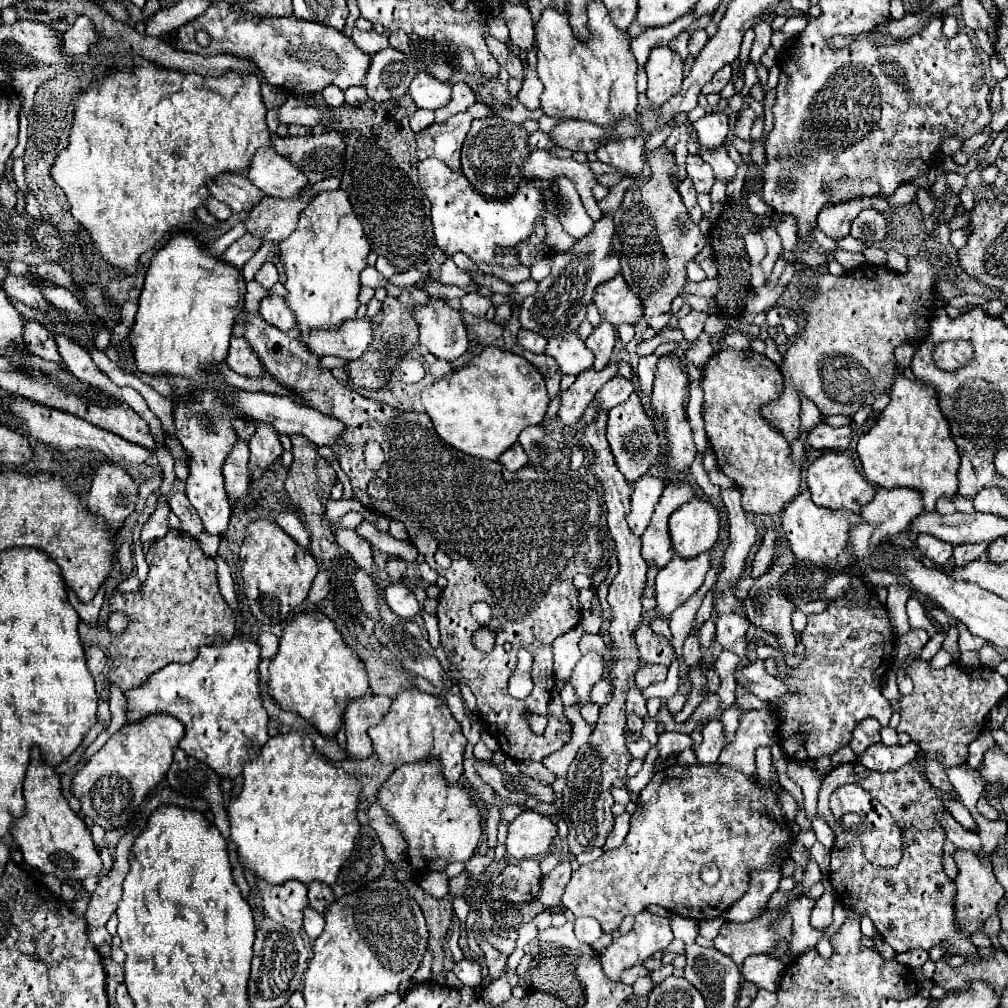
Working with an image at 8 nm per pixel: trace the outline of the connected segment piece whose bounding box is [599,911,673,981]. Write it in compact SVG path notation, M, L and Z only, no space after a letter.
M643 911L635 917L635 923L633 923L633 929L625 935L621 935L619 939L613 939L609 947L605 947L601 953L599 953L599 959L601 959L601 967L603 967L603 973L605 977L609 977L611 981L619 981L621 973L629 967L635 967L639 963L643 963L647 957L651 957L655 951L659 949L665 949L673 939L673 933L671 933L671 927L669 927L669 919L667 917L659 917L659 915L653 915L649 911Z

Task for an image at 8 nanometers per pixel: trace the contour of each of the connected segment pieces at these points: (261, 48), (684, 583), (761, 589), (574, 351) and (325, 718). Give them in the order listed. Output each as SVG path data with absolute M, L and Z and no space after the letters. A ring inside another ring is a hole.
M225 1L211 3L201 17L189 21L187 25L183 25L183 29L179 29L179 49L205 57L219 53L251 57L265 73L269 85L285 91L297 91L297 95L319 93L319 89L325 89L327 85L337 85L341 91L351 85L363 85L363 77L367 75L371 63L371 55L355 47L353 41L337 29L321 23L301 21L293 15L259 17L241 11L240 7L231 7ZM197 29L205 29L209 33L207 47L201 47L197 43Z
M701 553L691 561L673 557L657 575L655 581L655 615L669 617L681 603L685 603L705 581L711 565L711 553Z
M777 535L777 555L775 555L775 561L769 565L767 573L759 579L755 579L755 585L751 587L749 591L749 597L743 601L743 609L749 617L749 621L755 625L755 627L761 627L765 631L771 631L773 635L777 635L777 641L779 641L779 647L783 653L793 653L797 641L795 641L795 635L793 635L793 625L791 625L791 613L793 613L793 605L787 597L787 593L783 593L783 587L781 587L781 579L783 579L783 573L795 563L793 559L793 553L791 549L787 547L787 539L783 535Z
M567 333L563 337L549 339L545 353L555 357L561 367L561 373L579 375L581 371L587 371L593 365L593 353L585 347L583 339L577 333Z
M307 609L295 613L291 623L283 629L279 639L279 651L269 665L269 693L283 711L293 711L307 719L323 737L333 739L343 725L343 713L351 697L363 697L369 689L367 671L361 657L343 641L335 623L323 615L319 609Z

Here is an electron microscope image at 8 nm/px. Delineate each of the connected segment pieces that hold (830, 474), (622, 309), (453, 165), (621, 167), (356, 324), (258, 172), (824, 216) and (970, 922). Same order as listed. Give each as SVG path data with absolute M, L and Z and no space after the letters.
M835 451L823 453L809 465L807 485L811 489L813 503L819 507L827 507L827 509L851 509L859 513L859 509L871 503L875 495L875 487L857 473L853 459L845 453L835 453Z
M621 273L595 289L595 303L599 307L601 319L609 321L615 327L623 323L635 325L643 317L643 305L639 297L631 293Z
M465 111L449 117L445 123L433 123L417 133L417 159L423 161L427 157L435 157L447 163L449 169L459 171L459 153L471 121L473 117Z
M611 139L597 149L597 159L615 167L623 177L637 177L643 171L643 145L645 139Z
M369 317L349 319L339 329L331 329L331 333L315 331L307 333L307 337L303 337L301 333L303 345L307 345L307 349L311 349L311 353L315 353L317 357L335 355L349 361L359 359L369 347L371 339L373 339L373 327Z
M257 149L247 177L255 187L263 189L265 195L281 199L297 195L307 185L303 171L291 165L289 159L275 153L275 149Z
M863 197L863 199L851 199L839 205L831 205L819 213L817 229L821 229L831 239L843 239L849 235L851 221L865 207L875 207L883 213L887 209L887 197Z
M957 849L953 853L959 875L955 879L957 885L957 893L955 893L955 917L957 917L957 925L963 929L963 932L972 935L980 930L980 926L991 915L997 915L997 903L999 899L1003 899L1005 891L1003 887L997 883L993 869L991 869L991 861L983 861L983 857L975 857L973 853L963 853L963 849Z

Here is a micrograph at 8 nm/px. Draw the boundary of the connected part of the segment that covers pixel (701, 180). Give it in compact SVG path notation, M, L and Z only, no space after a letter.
M699 155L687 157L687 175L691 177L697 193L709 193L715 183L715 175L713 175L711 165L707 165Z

